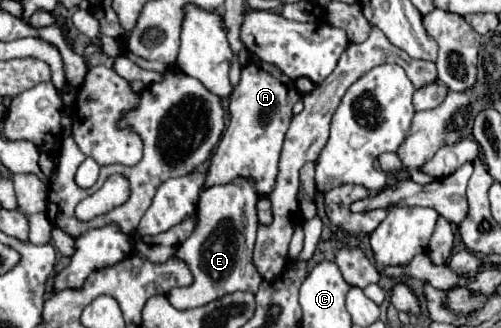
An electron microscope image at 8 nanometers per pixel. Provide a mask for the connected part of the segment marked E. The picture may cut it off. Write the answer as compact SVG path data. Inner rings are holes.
M235 178L229 184L209 186L201 192L197 208L197 226L193 234L177 248L177 258L185 260L193 272L193 284L187 288L173 288L167 298L177 310L197 308L213 302L229 292L247 290L257 292L261 276L251 262L257 234L257 194L251 178Z

